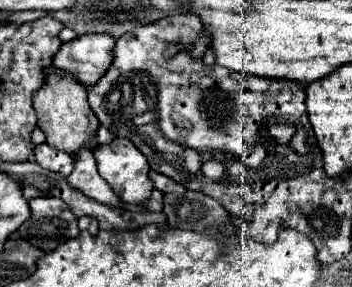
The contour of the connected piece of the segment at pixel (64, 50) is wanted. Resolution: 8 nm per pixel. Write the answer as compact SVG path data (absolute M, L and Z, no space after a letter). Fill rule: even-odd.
M86 33L74 41L62 43L60 51L54 55L56 67L60 71L72 71L82 83L94 85L104 71L112 65L114 37L106 33Z

